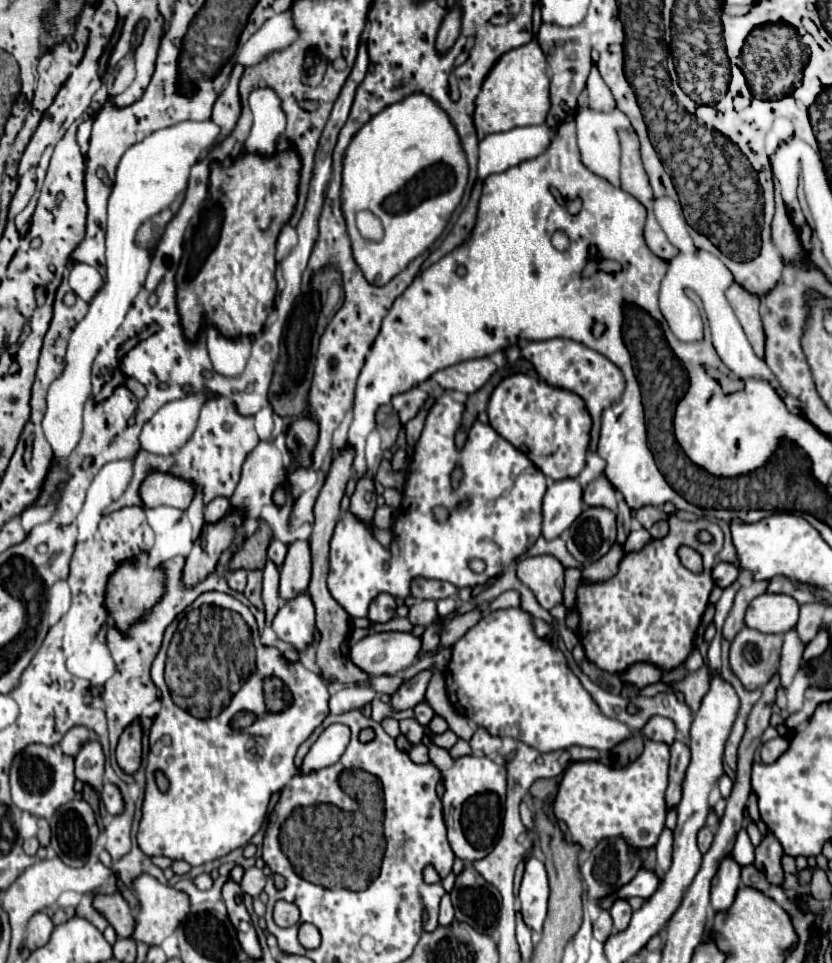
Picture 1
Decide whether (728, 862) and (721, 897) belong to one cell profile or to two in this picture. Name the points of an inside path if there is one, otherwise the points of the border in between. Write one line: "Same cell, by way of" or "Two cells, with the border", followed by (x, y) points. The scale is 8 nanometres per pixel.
Same cell, by way of (725, 880)

